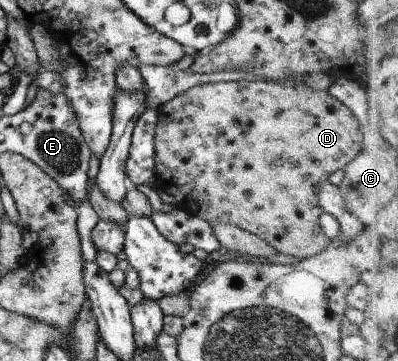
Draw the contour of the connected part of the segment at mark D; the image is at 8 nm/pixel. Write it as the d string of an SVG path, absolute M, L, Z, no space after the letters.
M266 81L205 83L187 89L161 105L157 109L157 116L153 135L153 150L154 170L159 178L157 188L160 193L176 201L174 206L185 212L197 214L200 219L205 219L207 222L215 220L215 222L235 225L241 230L258 236L262 241L271 245L277 253L289 254L289 256L295 256L295 258L305 259L316 255L330 243L318 223L318 218L322 213L317 198L318 188L322 182L327 180L327 176L331 172L343 169L350 160L353 160L353 157L357 156L370 143L367 133L363 129L363 122L357 120L349 112L349 109L340 103L338 97L332 97L325 90L316 91L303 85L285 86Z

